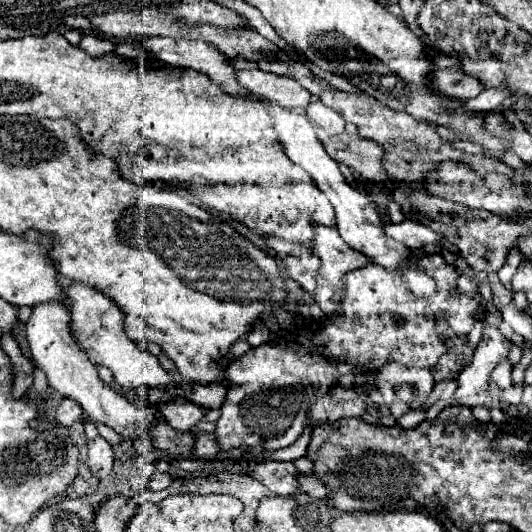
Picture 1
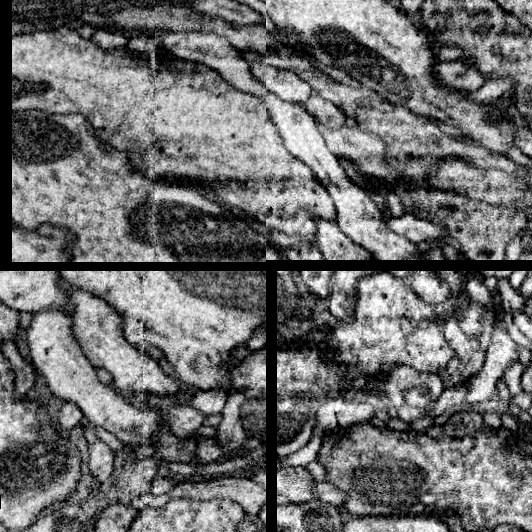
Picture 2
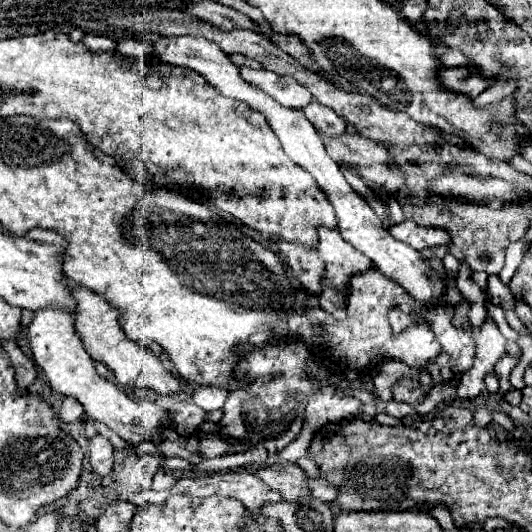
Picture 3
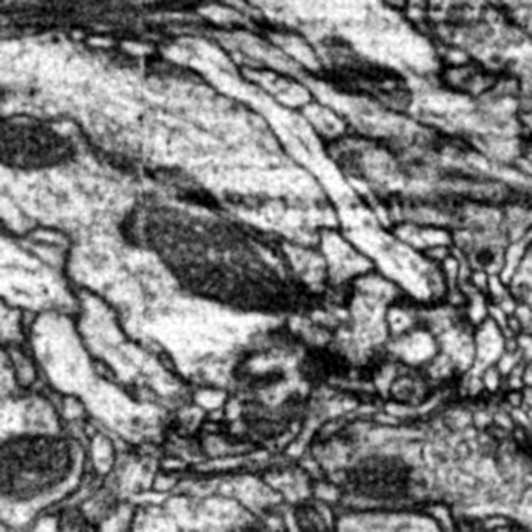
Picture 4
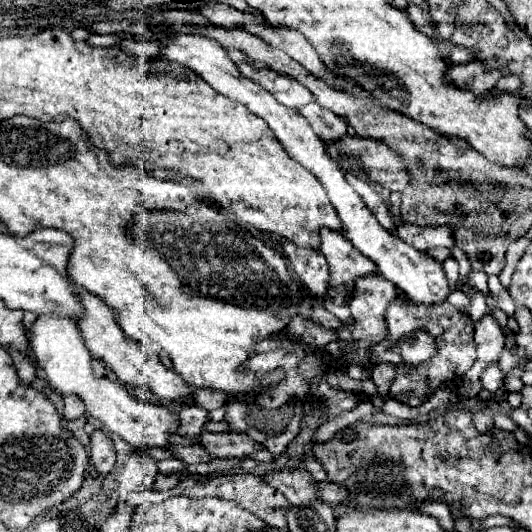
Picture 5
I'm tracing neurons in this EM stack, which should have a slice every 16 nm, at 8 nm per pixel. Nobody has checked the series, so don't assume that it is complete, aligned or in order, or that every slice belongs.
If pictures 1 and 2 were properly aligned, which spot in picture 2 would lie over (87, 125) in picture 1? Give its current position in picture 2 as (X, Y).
(99, 120)

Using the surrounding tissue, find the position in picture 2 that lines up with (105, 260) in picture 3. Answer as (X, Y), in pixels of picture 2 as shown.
(117, 255)

